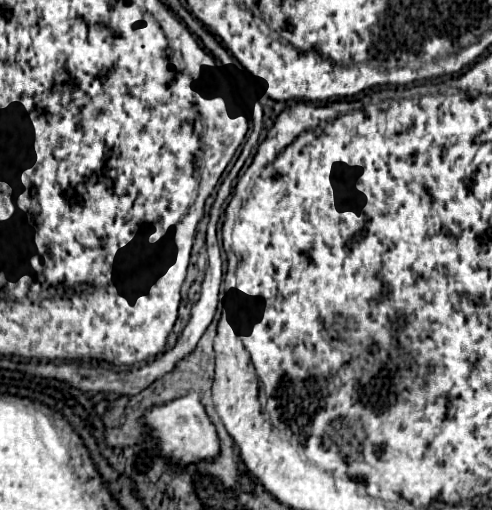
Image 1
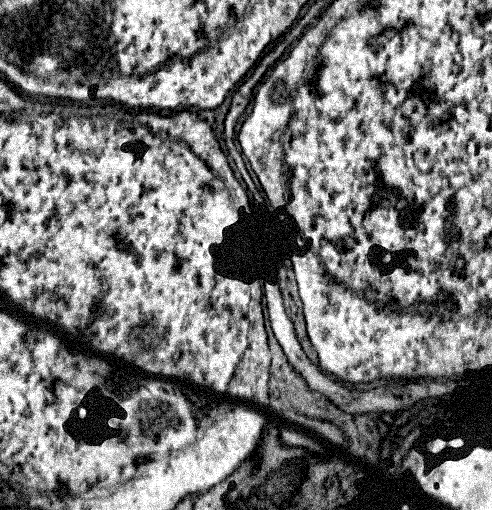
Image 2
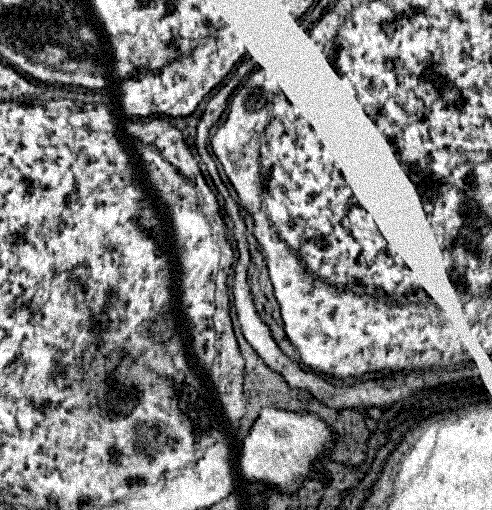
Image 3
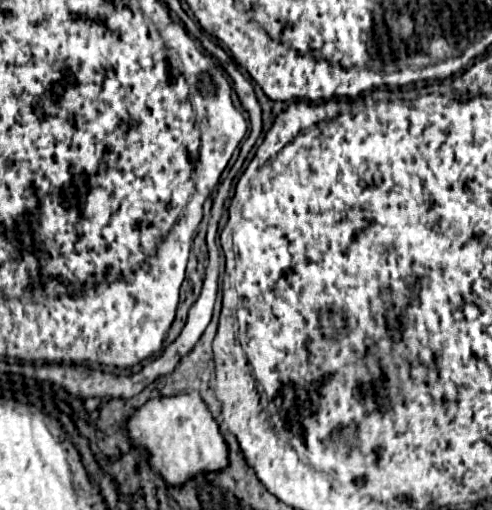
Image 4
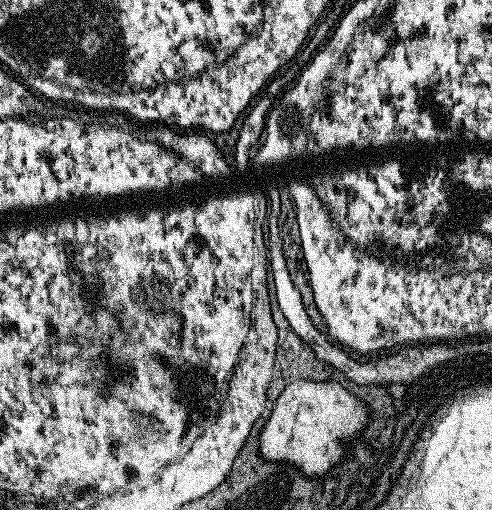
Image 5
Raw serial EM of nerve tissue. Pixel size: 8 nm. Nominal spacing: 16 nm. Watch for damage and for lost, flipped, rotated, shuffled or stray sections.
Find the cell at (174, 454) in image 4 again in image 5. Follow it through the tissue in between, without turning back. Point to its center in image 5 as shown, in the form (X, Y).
(311, 420)

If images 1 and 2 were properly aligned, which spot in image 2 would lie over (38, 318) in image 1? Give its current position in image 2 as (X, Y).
(444, 335)

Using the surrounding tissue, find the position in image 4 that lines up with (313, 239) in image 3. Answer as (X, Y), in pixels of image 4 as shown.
(148, 223)

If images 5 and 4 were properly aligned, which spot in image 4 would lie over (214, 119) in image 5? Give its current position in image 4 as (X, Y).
(282, 90)

